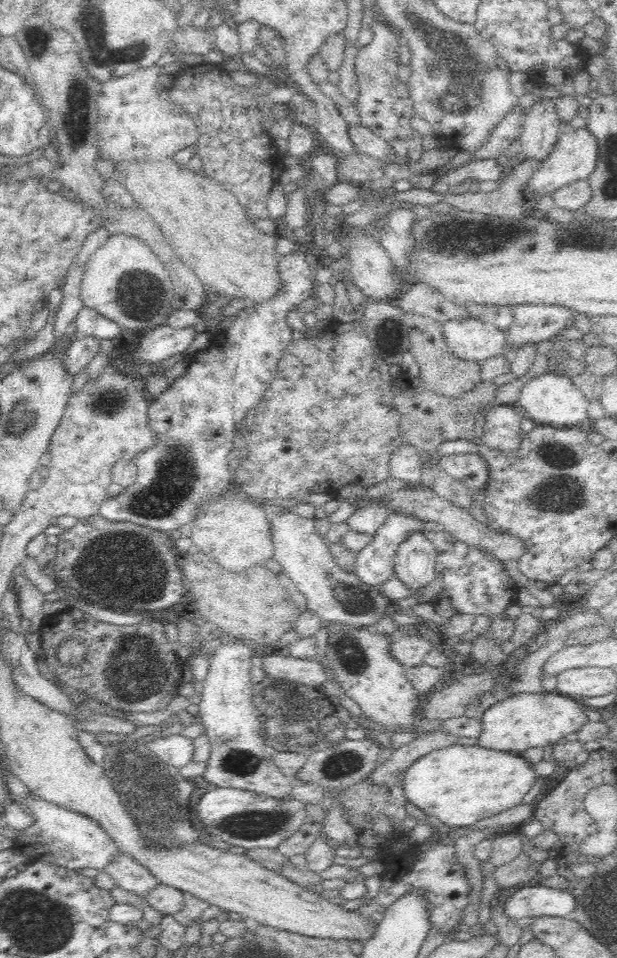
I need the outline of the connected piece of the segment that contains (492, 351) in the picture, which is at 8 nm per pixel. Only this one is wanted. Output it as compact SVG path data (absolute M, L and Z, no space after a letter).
M468 317L441 323L444 341L450 352L466 361L482 361L503 354L506 334L491 323Z

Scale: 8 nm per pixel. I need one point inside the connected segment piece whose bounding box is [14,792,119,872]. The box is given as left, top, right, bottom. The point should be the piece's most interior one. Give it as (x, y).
(59, 836)

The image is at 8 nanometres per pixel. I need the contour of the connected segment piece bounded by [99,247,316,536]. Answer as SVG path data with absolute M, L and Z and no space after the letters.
M302 247L280 258L278 292L269 301L242 309L230 328L224 332L219 330L207 350L194 353L186 372L175 379L169 389L154 398L148 406L148 423L154 429L158 442L134 458L136 483L116 497L102 502L99 515L104 520L128 522L174 536L180 526L192 523L202 501L217 499L232 486L233 476L228 467L228 453L236 447L232 438L246 412L262 398L280 357L293 342L293 329L286 323L286 314L313 296L316 281L306 262L306 251L307 247Z

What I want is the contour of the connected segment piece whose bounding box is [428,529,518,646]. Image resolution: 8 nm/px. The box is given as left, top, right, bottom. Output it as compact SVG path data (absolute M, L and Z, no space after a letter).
M436 529L428 534L437 552L437 564L435 565L435 578L442 580L441 592L449 598L454 612L460 614L474 614L474 616L489 616L491 624L487 629L488 639L500 646L502 642L511 640L518 619L508 618L504 612L508 606L518 601L518 584L516 584L506 569L504 563L490 553L484 553L480 549L470 547L457 541L446 531Z

